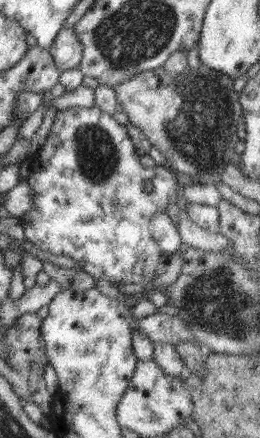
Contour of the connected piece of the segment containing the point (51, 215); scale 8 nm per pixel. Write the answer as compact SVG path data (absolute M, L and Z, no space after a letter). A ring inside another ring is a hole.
M97 106L90 107L90 109L86 109L86 107L70 107L62 111L58 110L50 132L47 135L46 142L35 154L33 167L26 182L36 193L32 209L29 209L20 219L27 241L30 241L30 243L42 249L42 251L53 253L54 255L64 255L64 257L74 259L82 267L82 270L89 273L93 278L102 277L112 283L122 281L123 283L140 284L153 281L160 256L163 253L152 237L151 221L159 211L166 211L171 201L177 202L183 179L166 164L153 167L144 167L144 165L140 164L140 155L136 151L136 148L134 148L127 126L116 122L112 116ZM148 181L152 183L152 191L150 193L144 190Z

